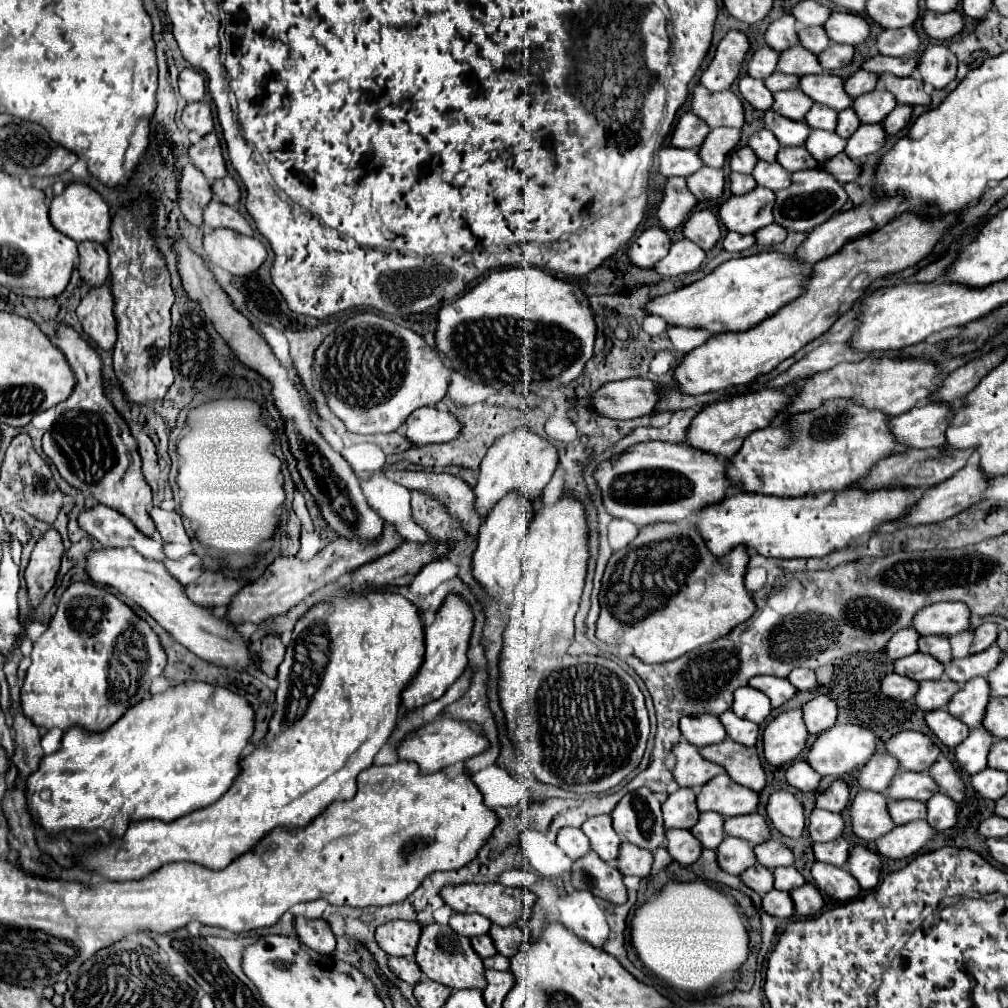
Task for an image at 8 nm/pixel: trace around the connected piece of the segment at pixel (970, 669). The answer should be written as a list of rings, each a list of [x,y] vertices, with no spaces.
[[[994,644],[980,652],[980,654],[968,654],[964,658],[956,658],[946,666],[946,676],[958,684],[964,684],[968,680],[972,680],[974,676],[986,676],[990,670],[994,670],[1000,664],[1000,648],[996,648]]]

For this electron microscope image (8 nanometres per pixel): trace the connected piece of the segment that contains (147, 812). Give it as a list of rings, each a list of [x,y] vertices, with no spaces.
[[[182,682],[182,686],[170,686],[162,694],[152,694],[150,698],[140,700],[136,706],[132,706],[132,710],[128,710],[128,714],[124,714],[124,718],[120,718],[120,722],[116,722],[116,726],[110,726],[108,730],[104,730],[104,734],[88,734],[88,730],[80,730],[78,726],[76,728],[72,726],[72,730],[68,730],[62,738],[62,748],[50,756],[44,756],[40,762],[40,768],[28,778],[26,800],[28,800],[30,814],[34,820],[38,820],[46,828],[46,832],[52,832],[52,834],[66,828],[82,828],[82,830],[104,828],[112,836],[122,836],[128,822],[132,820],[160,818],[164,822],[170,822],[198,808],[214,804],[228,790],[228,786],[232,786],[232,782],[236,780],[236,774],[240,774],[242,750],[252,738],[252,734],[254,734],[254,708],[250,706],[246,698],[240,698],[240,694],[232,694],[224,690],[222,686],[212,686],[206,682]]]

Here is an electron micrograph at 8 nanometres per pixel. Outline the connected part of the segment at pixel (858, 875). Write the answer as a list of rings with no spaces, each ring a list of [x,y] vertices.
[[[854,846],[850,850],[848,866],[852,876],[860,882],[862,890],[872,890],[880,882],[882,858],[874,850],[868,850],[866,846]]]

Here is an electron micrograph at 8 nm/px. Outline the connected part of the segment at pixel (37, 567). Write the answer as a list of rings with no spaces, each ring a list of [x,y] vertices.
[[[52,528],[36,544],[36,548],[30,556],[30,562],[24,570],[30,606],[40,606],[44,596],[52,590],[54,580],[56,580],[56,572],[60,568],[62,554],[64,554],[62,540],[60,540],[58,532]]]

